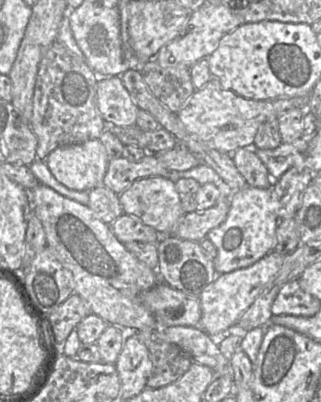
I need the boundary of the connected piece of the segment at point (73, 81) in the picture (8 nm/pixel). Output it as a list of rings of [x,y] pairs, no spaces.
[[[54,41],[41,59],[33,94],[30,126],[37,136],[37,159],[44,160],[59,146],[99,139],[105,130],[97,108],[98,75],[65,45]]]

